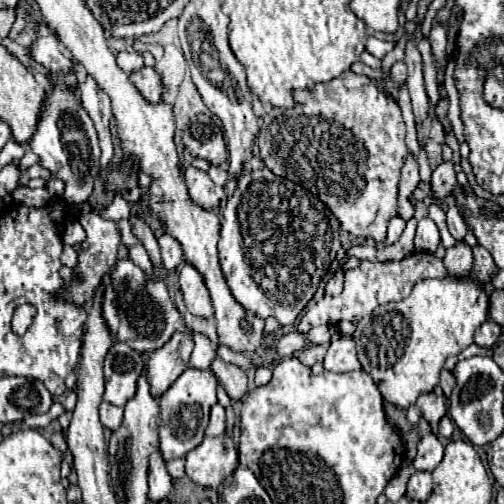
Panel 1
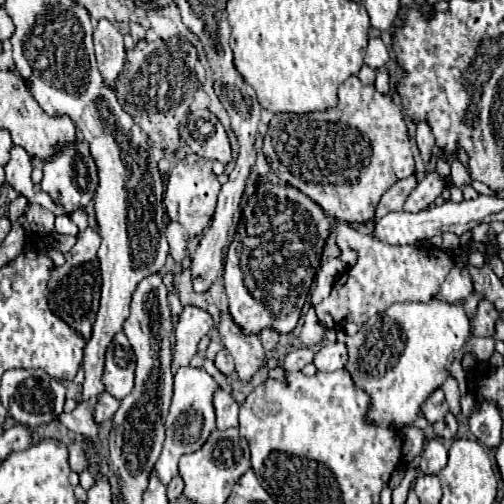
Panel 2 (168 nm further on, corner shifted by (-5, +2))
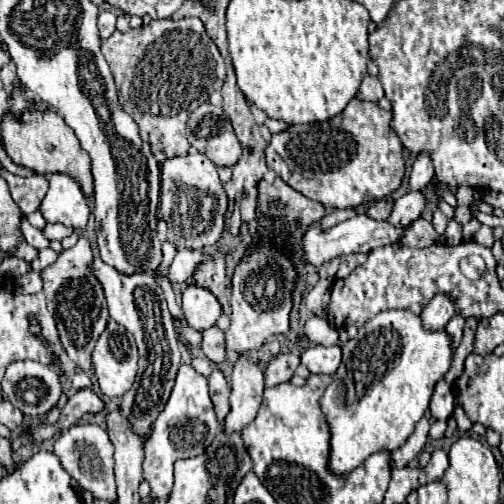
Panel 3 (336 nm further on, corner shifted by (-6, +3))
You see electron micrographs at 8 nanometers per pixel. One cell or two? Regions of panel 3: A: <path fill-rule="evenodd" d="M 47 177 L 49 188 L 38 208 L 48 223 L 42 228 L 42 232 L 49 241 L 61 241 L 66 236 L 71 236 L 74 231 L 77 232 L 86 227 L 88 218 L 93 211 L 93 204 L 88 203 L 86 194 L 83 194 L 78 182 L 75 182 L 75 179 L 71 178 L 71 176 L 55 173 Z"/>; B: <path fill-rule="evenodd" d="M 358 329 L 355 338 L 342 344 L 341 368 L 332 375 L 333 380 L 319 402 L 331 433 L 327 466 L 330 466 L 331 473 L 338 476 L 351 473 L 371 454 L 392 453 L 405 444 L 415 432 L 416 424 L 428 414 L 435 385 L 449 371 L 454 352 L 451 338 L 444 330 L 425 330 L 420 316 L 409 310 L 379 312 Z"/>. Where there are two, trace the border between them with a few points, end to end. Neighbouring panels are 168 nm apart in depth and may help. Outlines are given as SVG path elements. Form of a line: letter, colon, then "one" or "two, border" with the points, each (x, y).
A: two, border (48, 223), (62, 223), (74, 230)
B: one

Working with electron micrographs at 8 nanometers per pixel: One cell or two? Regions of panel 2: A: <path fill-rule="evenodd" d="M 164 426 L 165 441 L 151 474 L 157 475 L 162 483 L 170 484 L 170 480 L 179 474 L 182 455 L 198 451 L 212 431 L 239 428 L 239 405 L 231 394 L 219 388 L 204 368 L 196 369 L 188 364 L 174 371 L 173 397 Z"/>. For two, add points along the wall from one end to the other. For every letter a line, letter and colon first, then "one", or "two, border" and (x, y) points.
A: two, border (219, 388), (212, 396), (214, 423), (217, 429)

